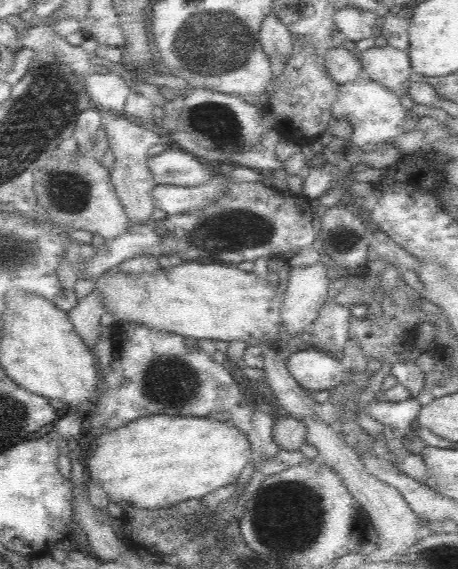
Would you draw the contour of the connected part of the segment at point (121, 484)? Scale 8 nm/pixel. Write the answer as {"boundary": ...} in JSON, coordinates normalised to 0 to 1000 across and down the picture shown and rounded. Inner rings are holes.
{"boundary":[[[341,726],[301,733],[271,750],[210,764],[188,793],[197,842],[214,847],[240,880],[266,889],[341,895],[384,888],[389,880],[437,879],[452,866],[513,847],[552,801],[537,763],[489,738]]]}

